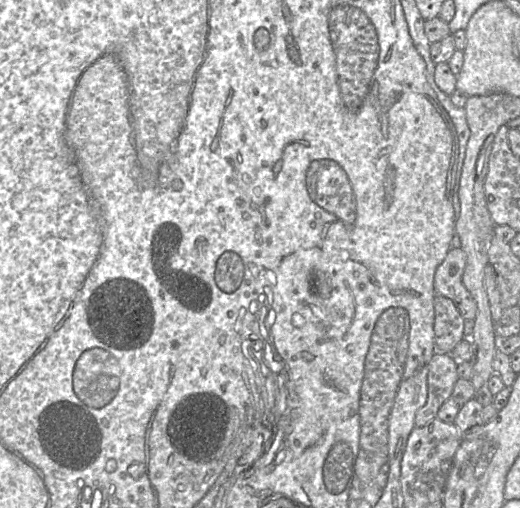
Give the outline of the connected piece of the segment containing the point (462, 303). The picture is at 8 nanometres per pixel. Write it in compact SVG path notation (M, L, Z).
M450 248L434 275L436 294L451 299L465 320L474 320L477 304L462 281L466 253L462 248Z

